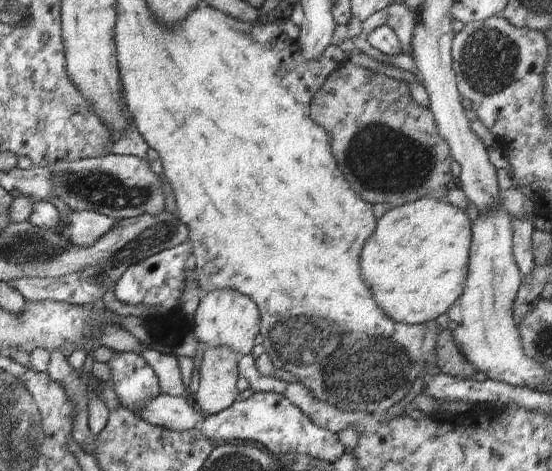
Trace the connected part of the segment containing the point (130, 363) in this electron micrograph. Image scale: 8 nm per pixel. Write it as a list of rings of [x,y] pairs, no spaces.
[[[118,352],[108,363],[110,382],[122,407],[140,411],[146,401],[162,394],[160,381],[139,353]]]

